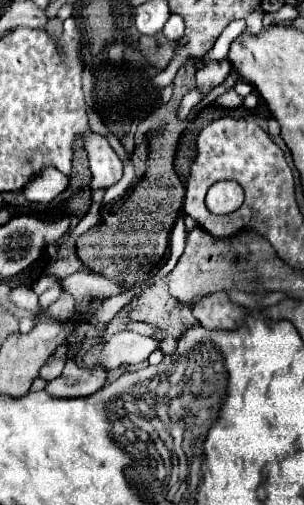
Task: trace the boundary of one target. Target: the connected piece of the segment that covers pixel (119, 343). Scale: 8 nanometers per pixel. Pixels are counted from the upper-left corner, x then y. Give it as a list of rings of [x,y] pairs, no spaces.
[[[121,331],[111,335],[107,341],[93,345],[85,355],[83,367],[103,365],[107,369],[117,369],[119,365],[135,365],[149,357],[151,351],[159,349],[159,341],[155,337],[145,337],[131,331]]]

